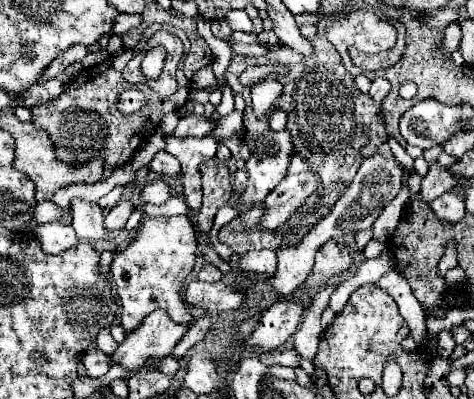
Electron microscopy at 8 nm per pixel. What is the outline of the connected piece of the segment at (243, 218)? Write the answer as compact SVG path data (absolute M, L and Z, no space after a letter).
M251 207L245 213L239 213L231 223L219 229L219 241L229 245L239 256L249 249L279 249L283 235L275 233L259 233L256 229L259 217L263 217L263 209Z

